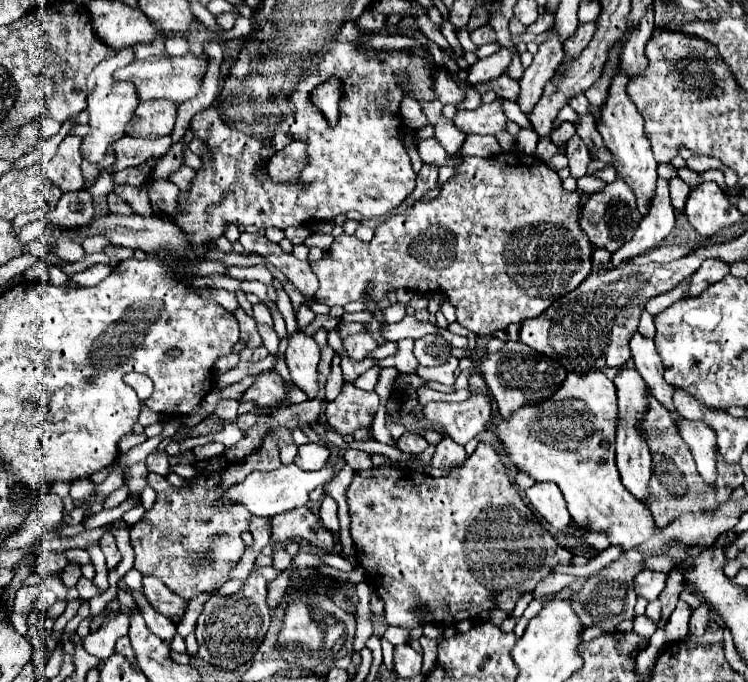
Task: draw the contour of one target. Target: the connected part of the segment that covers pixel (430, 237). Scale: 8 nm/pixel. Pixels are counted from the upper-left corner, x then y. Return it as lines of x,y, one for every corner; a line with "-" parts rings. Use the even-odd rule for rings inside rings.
505,151
505,153
499,153
499,155
493,155
493,157
487,157
487,159
481,159
481,157
463,157
463,163
455,167
455,175
443,185
441,193
437,199
429,201
429,203
415,203
413,207
405,209
403,213
399,215
391,215
387,217
377,229
375,229
375,237
373,241
369,243
363,243
359,241
357,237
353,235
339,235
335,237
333,245
331,245
331,257
323,257
321,261
317,263
311,263
313,267
313,273
317,275
319,279
319,293
315,295
315,299
319,303
325,303
329,307
333,305
347,305
351,301
363,301
363,289
373,283
371,287
371,293
369,297
375,297
375,301
383,301
387,299
387,289
389,287
403,287
403,289
409,289
409,291
415,291
415,293
427,293
427,291
443,291
447,297
449,297
449,303
457,309
457,323
461,323
465,329
473,331
475,335
479,337
485,337
485,335
491,335
495,329
501,329
501,327
507,327
509,323
521,323
523,319
533,319
533,317
539,317
555,299
559,299
561,295
565,295
567,291
573,291
577,289
585,279
587,275
591,273
593,269
593,261
591,261
591,253
593,253
593,247
591,247
591,241
587,241
587,237
583,235
583,229
579,227
579,205
581,205
581,193
579,191
565,191
563,189
563,183
559,179
559,175
549,169
539,157
535,155
523,155
519,151

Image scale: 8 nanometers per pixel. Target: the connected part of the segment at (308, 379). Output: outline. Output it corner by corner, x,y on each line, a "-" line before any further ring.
297,331
289,339
285,355
295,387
299,387
307,395
307,399
313,399
319,391
319,371
317,371
319,345
315,343
313,337
307,337

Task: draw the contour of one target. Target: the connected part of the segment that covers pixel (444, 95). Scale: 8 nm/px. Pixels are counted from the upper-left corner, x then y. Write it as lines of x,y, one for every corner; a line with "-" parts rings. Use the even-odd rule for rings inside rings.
445,71
435,73
435,93
443,105
459,105
465,101
465,93

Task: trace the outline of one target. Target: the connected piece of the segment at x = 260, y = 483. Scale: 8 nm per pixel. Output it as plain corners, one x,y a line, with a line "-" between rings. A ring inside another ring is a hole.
295,463
293,465
281,465
279,469
273,471
251,471
241,483
233,485
229,491
225,491
221,495
221,499
217,501
217,505
225,505
225,503
239,503
245,505
253,515
257,517
275,517
279,513
287,513
291,509
303,507
309,501
309,493
319,487
325,485
329,479
333,479
333,465
327,463
323,469
319,471
301,471

